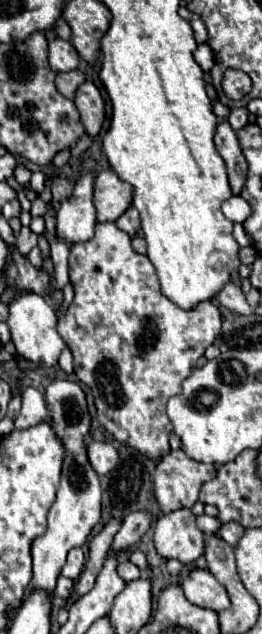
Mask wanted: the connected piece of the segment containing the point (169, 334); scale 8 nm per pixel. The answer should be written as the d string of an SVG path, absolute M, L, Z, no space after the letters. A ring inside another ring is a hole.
M97 223L95 227L95 235L93 239L85 241L85 243L77 243L77 245L71 245L71 253L69 253L69 279L71 279L71 285L75 289L75 297L73 297L73 303L69 305L67 313L59 317L59 323L57 323L57 333L61 335L61 339L65 341L65 345L71 349L73 353L73 367L75 367L75 375L77 379L87 385L95 397L95 407L97 407L97 419L99 423L123 445L129 445L133 449L137 449L141 455L145 455L147 459L155 461L159 457L165 457L171 449L169 449L169 433L173 429L173 423L171 419L167 417L167 401L169 397L173 395L179 395L179 391L183 389L183 381L195 371L195 365L197 365L197 359L205 353L205 349L215 341L215 335L219 335L221 331L221 313L219 313L219 307L213 303L213 301L201 301L197 303L193 309L181 309L177 307L173 301L169 301L161 289L159 289L159 279L155 275L155 267L153 263L147 259L147 255L141 255L141 253L135 253L133 247L131 247L131 237L121 231L115 223Z

